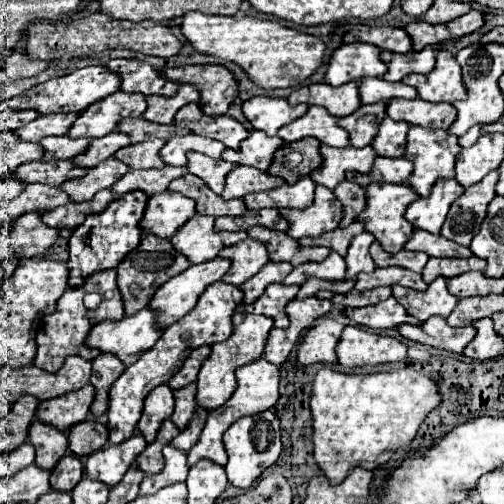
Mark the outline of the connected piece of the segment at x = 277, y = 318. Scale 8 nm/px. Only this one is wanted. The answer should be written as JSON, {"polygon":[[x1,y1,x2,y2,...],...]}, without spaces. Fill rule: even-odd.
{"polygon":[[274,283,270,285,262,297,250,305,240,303,238,311,246,311,246,313,258,313,258,315,266,315,274,321,274,327,288,327,288,315,284,311,286,303,292,301,298,293,296,285,284,285,284,283]]}

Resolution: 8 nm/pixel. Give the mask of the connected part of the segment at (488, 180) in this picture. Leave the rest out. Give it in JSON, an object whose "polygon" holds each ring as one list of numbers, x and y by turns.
{"polygon":[[490,171,480,183,468,187,464,195,452,203,440,231,442,237,468,247,486,217,488,203,496,197,494,193,496,183,498,183,498,171]]}

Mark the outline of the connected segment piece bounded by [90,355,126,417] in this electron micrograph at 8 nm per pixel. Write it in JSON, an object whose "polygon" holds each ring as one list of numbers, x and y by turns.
{"polygon":[[100,355,92,361,92,385,96,387,96,399,90,405,90,413,94,417,100,417,108,409,108,391,112,383,122,375,124,363,118,361,114,355]]}

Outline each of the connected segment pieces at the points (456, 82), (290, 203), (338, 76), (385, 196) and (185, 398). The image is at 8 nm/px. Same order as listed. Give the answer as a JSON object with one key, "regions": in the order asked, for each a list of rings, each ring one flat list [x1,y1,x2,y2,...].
{"regions":[[[450,51,436,53,436,67,426,75,408,75,402,79,418,91,418,97,426,101,446,101,454,103,466,99,466,89,462,83,462,71]],[[310,177,298,179,298,183,288,185,284,183,282,187,276,187,272,191,264,193,250,193,244,197,244,205,250,211,258,211,264,207,294,207,294,209,306,209,310,207,314,199,314,181]],[[350,43,338,47,330,61,324,81,328,85,344,85,362,77,382,77,386,65,380,61,380,49,368,43]],[[370,183,366,187,366,209,356,217,364,223,364,229,372,233,386,253,398,253,404,243,410,239,414,227,404,219,404,211,414,203,418,195,408,185,390,185,390,183]],[[192,383,188,387,174,391,174,399,176,399,176,409,172,413,172,421,180,431,184,431,196,411,196,385]]]}

